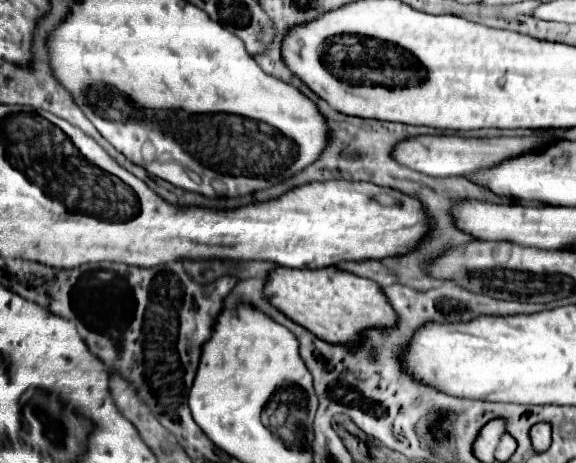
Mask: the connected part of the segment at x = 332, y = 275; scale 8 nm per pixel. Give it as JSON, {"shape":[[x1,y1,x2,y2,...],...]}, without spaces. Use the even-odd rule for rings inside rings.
{"shape":[[276,267,268,273,268,279,264,283,264,297,294,323,332,343,356,343,362,329,374,325,390,327,396,323,396,313,392,311,388,299,382,295,380,287,374,281,362,279,348,271,340,271,336,267]]}

